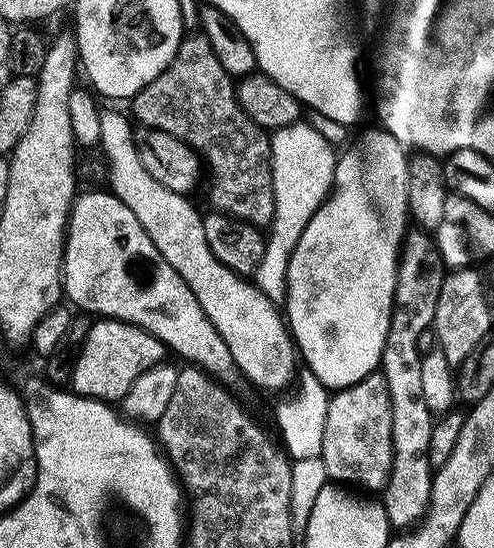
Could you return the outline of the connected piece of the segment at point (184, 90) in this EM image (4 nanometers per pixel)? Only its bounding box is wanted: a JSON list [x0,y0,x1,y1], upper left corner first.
[132,32,276,228]

